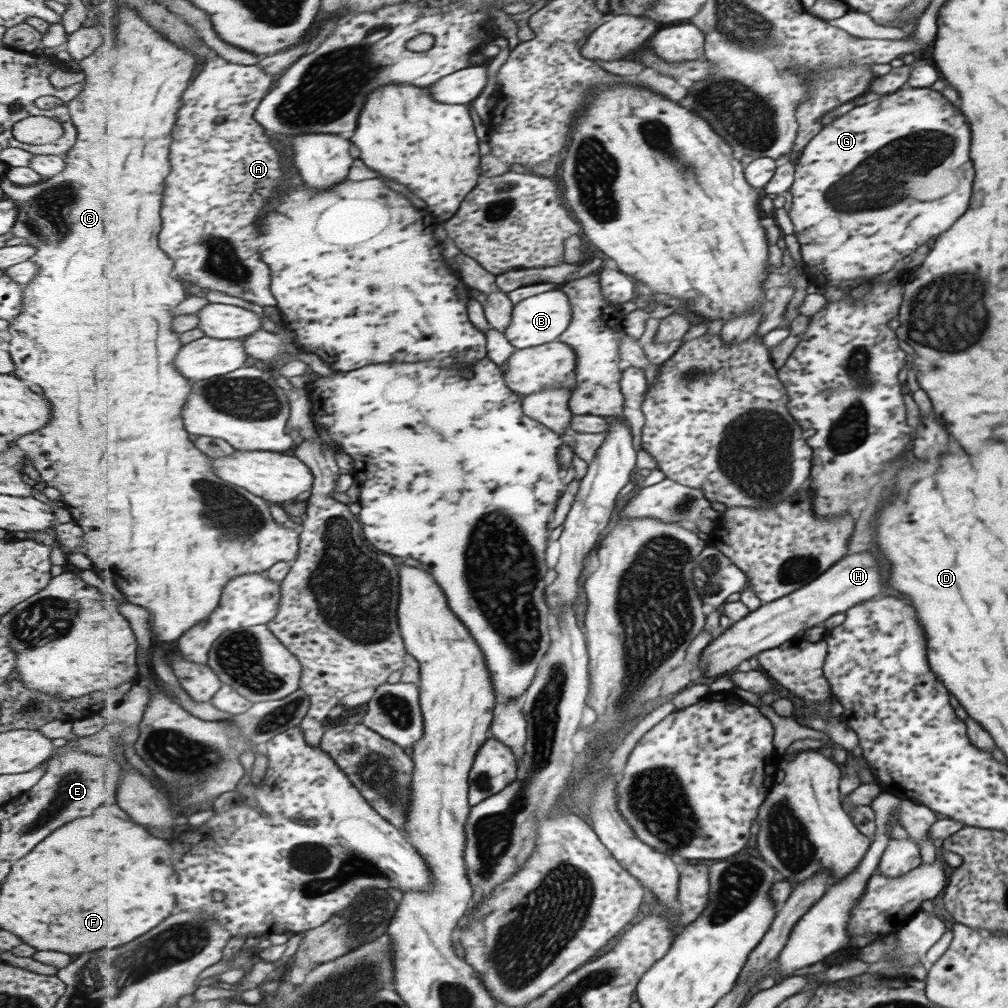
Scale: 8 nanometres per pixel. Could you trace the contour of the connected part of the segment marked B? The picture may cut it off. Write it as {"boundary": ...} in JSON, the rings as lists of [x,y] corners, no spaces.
{"boundary":[[[557,289],[519,301],[514,306],[512,323],[505,334],[513,349],[538,347],[557,341],[569,328],[573,317],[574,310],[569,295],[561,289]]]}

